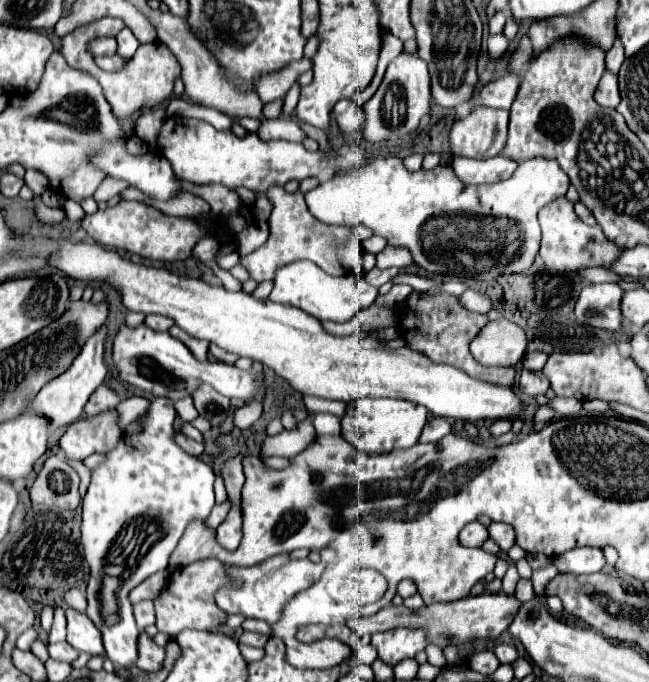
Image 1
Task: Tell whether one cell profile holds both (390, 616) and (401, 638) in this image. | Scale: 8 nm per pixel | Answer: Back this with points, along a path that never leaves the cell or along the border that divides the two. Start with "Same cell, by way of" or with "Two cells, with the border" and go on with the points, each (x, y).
Two cells, with the border (371, 636), (375, 635), (376, 633), (396, 630), (399, 628), (418, 628), (423, 629), (425, 631), (427, 642)

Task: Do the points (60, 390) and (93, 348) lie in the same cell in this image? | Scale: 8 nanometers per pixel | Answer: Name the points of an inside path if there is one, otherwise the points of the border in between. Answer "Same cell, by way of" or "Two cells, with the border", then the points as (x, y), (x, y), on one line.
Same cell, by way of (78, 368)

